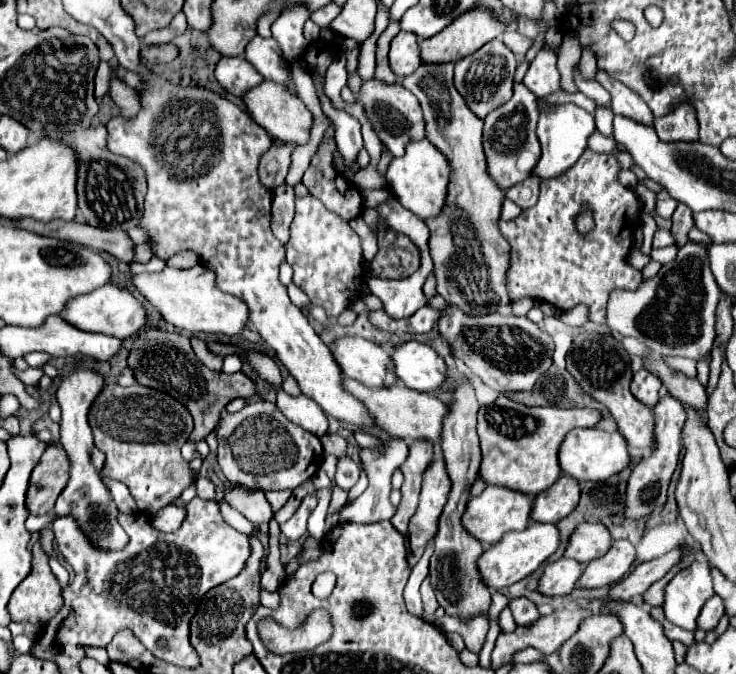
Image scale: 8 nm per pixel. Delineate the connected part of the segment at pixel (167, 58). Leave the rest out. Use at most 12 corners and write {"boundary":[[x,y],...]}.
{"boundary":[[174,43],[142,47],[146,63],[170,63],[180,49]]}

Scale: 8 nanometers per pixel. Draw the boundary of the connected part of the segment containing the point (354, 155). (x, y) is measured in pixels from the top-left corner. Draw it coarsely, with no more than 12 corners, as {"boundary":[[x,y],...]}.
{"boundary":[[328,111],[338,153],[350,171],[364,147],[360,121]]}

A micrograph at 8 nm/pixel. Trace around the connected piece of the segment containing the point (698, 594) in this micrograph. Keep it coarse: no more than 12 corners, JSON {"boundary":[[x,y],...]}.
{"boundary":[[700,553],[666,585],[666,619],[694,631],[712,595],[710,563]]}

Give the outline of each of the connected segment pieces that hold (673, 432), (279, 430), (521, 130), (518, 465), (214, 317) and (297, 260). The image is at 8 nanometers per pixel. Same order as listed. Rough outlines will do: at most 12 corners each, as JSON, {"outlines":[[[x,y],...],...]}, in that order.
{"outlines":[[[684,405],[654,407],[654,445],[632,469],[624,517],[648,519],[666,505],[678,465]],[[276,403],[224,413],[218,465],[266,491],[296,489],[322,463],[316,435]],[[522,83],[486,115],[496,183],[524,181],[540,159],[536,95]],[[596,409],[478,411],[486,485],[538,495],[560,477],[558,447]],[[202,265],[140,273],[132,285],[174,327],[242,333],[246,305]],[[314,197],[296,199],[286,263],[336,319],[362,297],[362,239]]]}

